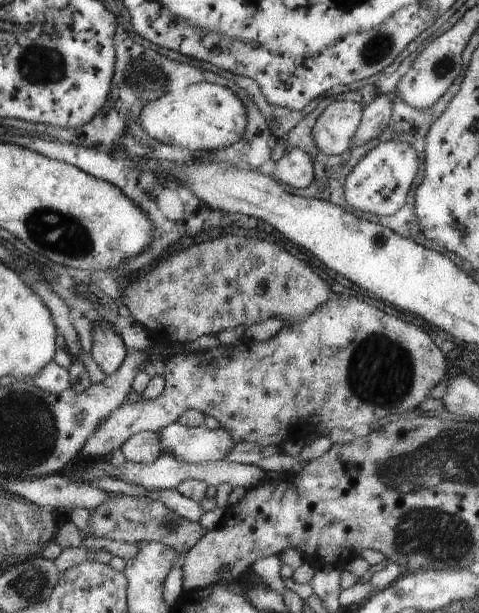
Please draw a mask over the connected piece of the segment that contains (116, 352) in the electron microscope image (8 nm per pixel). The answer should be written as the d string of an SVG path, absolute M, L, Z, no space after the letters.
M93 315L90 316L92 316L92 320L97 320L97 325L93 327L93 333L91 333L90 355L97 363L101 373L105 377L109 377L109 375L113 375L119 369L119 365L125 359L126 350L124 343L119 335L113 333L107 327L107 322L99 320Z

